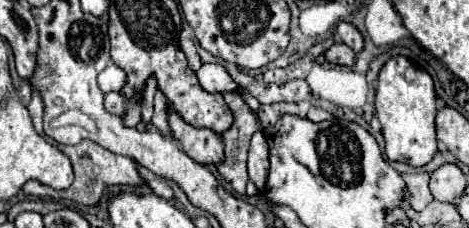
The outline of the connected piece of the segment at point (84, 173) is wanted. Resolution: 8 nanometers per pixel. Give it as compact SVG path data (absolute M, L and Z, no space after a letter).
M82 140L80 144L76 146L66 146L66 144L56 144L60 152L64 152L70 160L72 160L72 170L74 170L74 182L68 190L52 190L50 186L44 186L36 180L28 180L24 184L24 192L28 196L38 196L38 198L54 198L54 200L70 200L70 202L78 202L78 204L84 204L84 206L90 206L90 204L96 204L104 192L106 186L114 186L114 184L132 184L132 186L138 186L142 184L142 178L136 170L136 164L132 158L128 156L118 156L118 154L112 154L110 150L102 148L100 144L92 142L92 140Z

